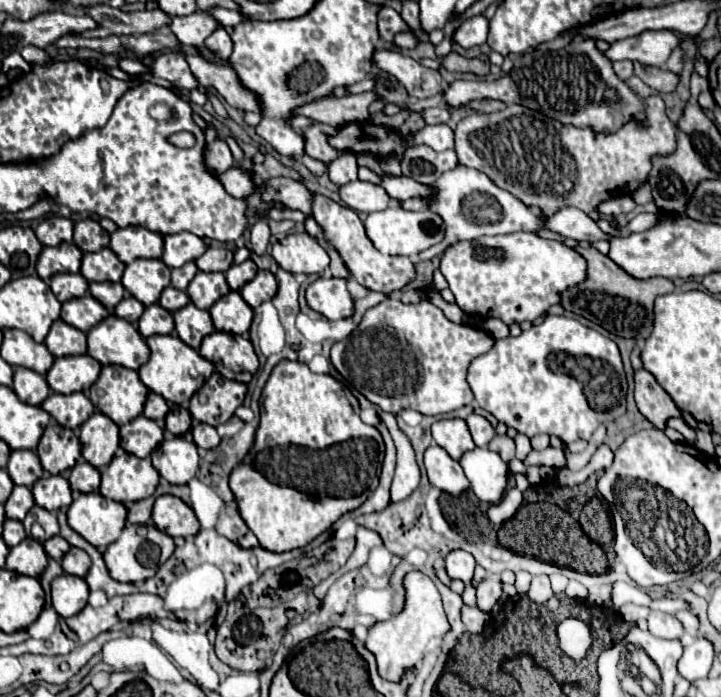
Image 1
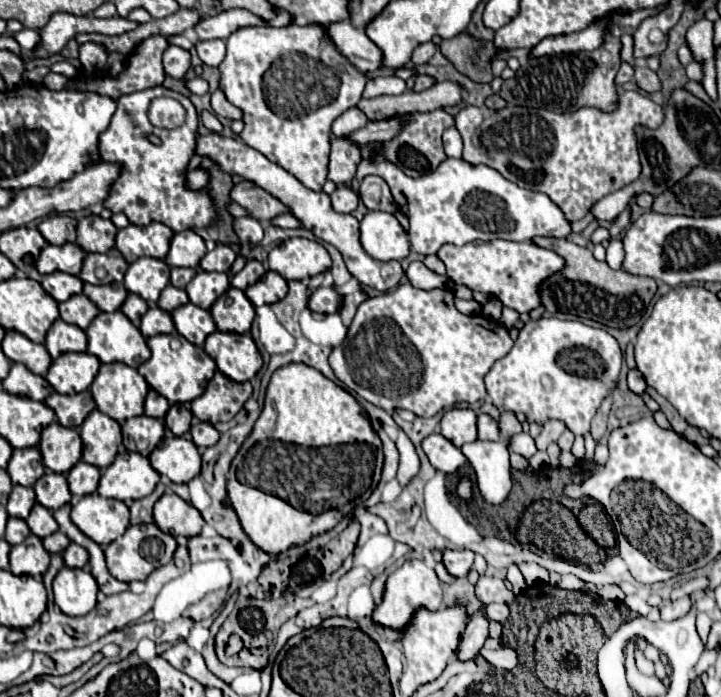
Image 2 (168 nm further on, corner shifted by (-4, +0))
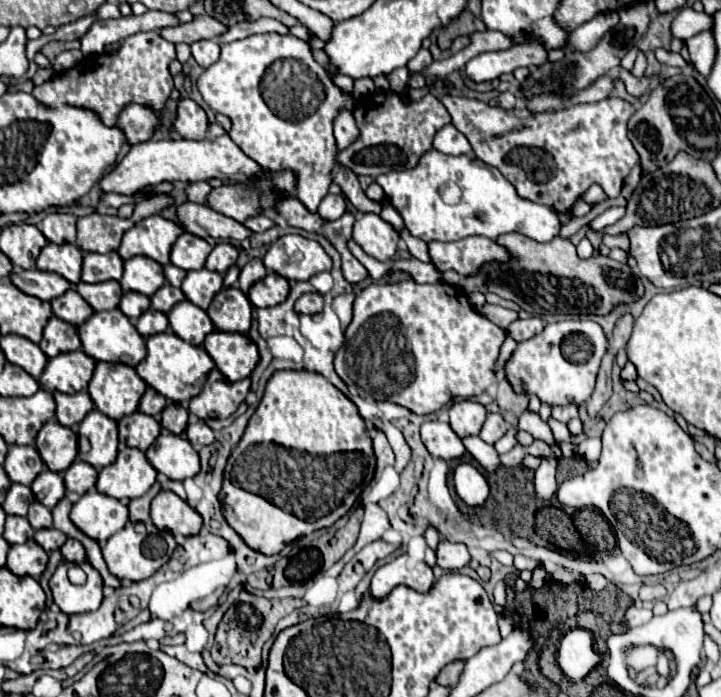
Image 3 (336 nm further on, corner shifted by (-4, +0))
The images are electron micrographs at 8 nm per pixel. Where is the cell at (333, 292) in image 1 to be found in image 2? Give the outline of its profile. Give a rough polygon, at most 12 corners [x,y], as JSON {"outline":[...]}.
{"outline":[[319,287],[309,299],[317,313],[337,313],[341,295],[335,287]]}

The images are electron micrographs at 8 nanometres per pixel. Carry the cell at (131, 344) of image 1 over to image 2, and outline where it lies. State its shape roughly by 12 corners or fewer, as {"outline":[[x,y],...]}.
{"outline":[[121,313],[87,327],[87,353],[139,367],[151,357],[141,331]]}

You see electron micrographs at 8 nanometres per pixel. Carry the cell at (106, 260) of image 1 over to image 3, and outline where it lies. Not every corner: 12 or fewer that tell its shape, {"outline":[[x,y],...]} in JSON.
{"outline":[[117,251],[83,253],[85,283],[101,283],[123,273]]}

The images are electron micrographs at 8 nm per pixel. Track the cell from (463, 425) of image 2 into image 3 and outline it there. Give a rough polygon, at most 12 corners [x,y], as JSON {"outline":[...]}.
{"outline":[[463,399],[449,409],[449,423],[463,439],[479,435],[487,411]]}

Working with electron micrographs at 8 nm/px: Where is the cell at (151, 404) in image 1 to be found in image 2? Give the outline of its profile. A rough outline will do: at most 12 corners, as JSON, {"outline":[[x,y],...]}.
{"outline":[[151,389],[145,415],[163,419],[169,401]]}

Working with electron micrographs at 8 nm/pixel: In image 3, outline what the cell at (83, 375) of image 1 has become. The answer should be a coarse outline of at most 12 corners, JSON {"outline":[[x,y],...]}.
{"outline":[[83,351],[47,361],[39,383],[49,391],[87,387],[95,359]]}

